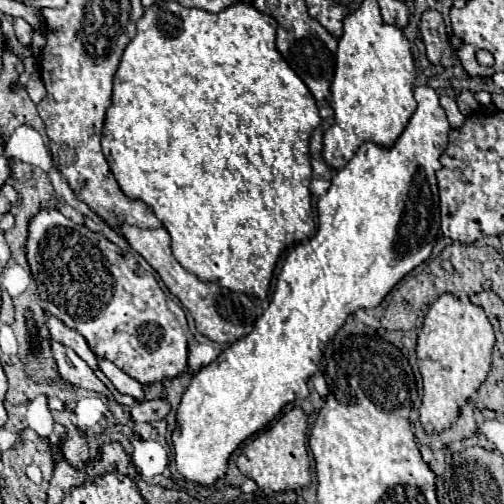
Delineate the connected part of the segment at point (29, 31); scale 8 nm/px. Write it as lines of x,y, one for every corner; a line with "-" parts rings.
17,17
15,19
15,23
13,23
13,31
15,31
15,35
17,35
17,39
23,43
23,45
31,45
31,35
33,35
33,27
25,21
25,19
21,19
21,17

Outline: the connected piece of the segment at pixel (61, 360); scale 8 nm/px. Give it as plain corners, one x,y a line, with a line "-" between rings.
51,339
51,351
57,361
57,371
63,375
63,379
67,379
69,383
73,383
77,387
83,387
83,389
89,389
95,393
103,393
109,399
113,399
109,389
97,379
93,369
79,355
73,355
73,351
69,351
69,347
61,347
61,343

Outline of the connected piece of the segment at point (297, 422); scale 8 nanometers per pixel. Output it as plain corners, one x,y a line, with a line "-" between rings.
293,407
279,417
269,429
257,433
239,453
237,467
239,471
253,479
261,489
271,491
289,491
303,489
309,485
309,455
305,447
307,417
301,407

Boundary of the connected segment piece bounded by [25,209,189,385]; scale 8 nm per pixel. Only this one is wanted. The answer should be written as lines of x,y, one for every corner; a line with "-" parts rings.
41,209
29,221
29,235
25,247
27,261
45,311
59,317
69,327
77,329
87,339
91,351
97,357
109,359
143,385
173,379
185,371
189,345
185,311
163,293
155,275
145,271
135,259
135,255
131,255
129,259
117,245
105,239
103,233
93,233
85,225
73,223
57,209

